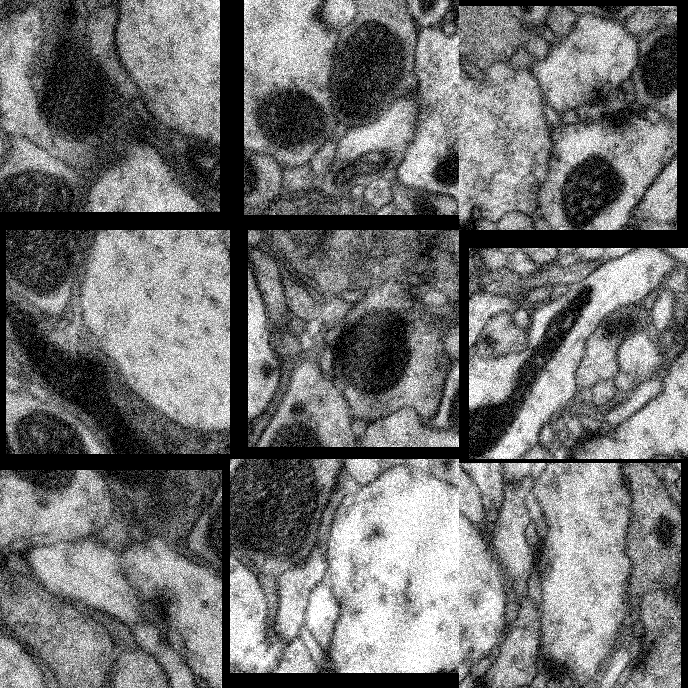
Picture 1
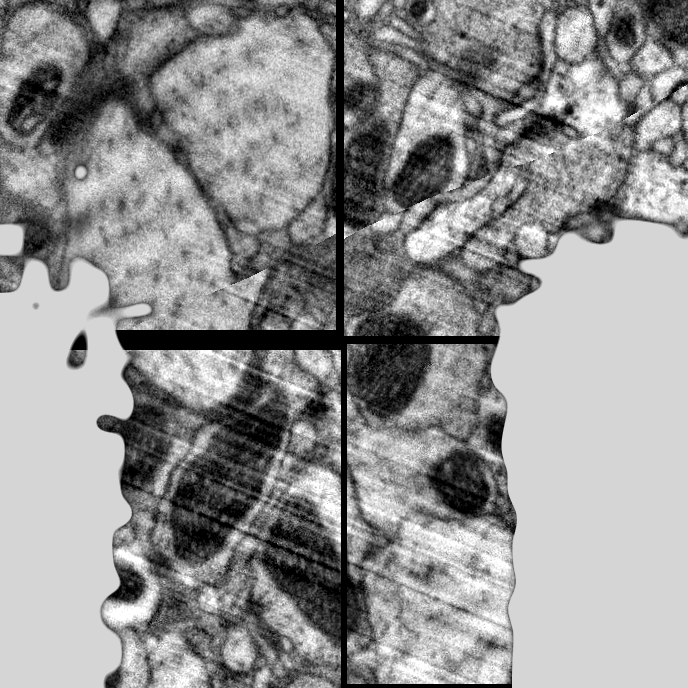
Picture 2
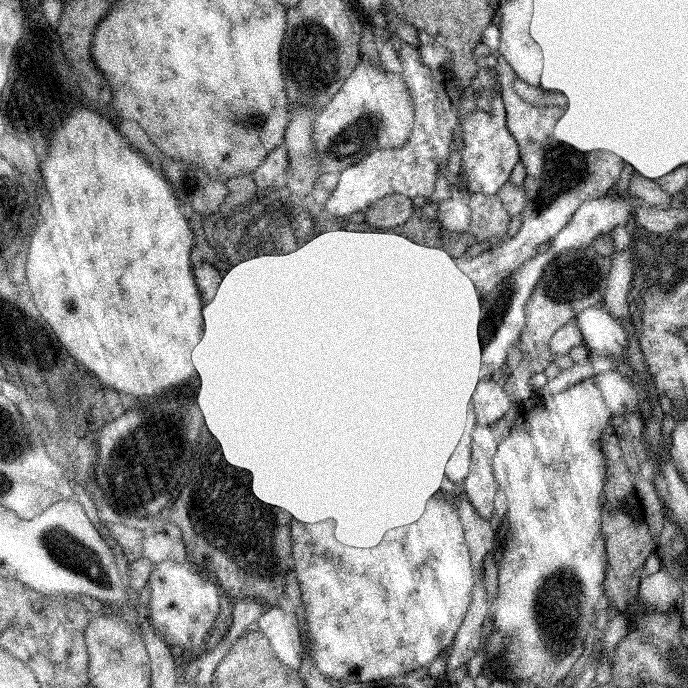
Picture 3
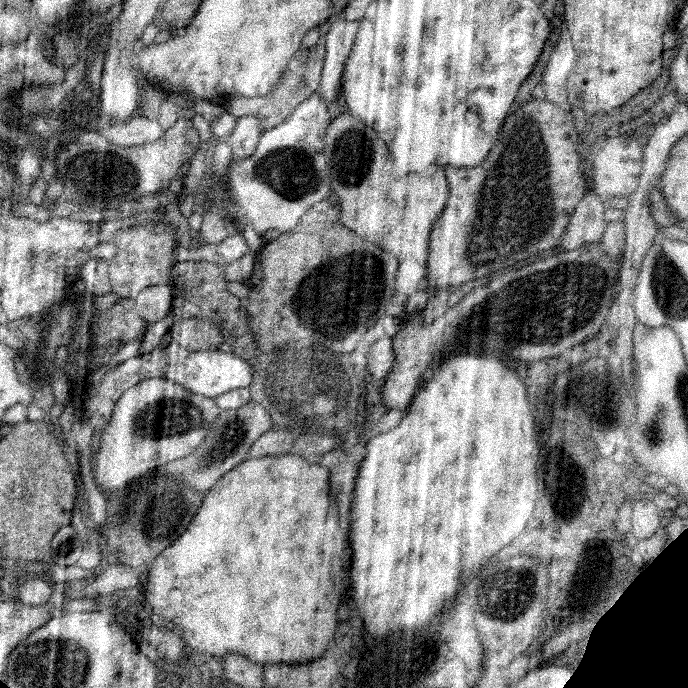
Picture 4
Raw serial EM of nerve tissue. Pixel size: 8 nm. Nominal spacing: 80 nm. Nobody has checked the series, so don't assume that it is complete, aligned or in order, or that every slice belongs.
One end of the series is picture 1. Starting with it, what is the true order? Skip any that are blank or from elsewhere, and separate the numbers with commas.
1, 3, 4, 2

